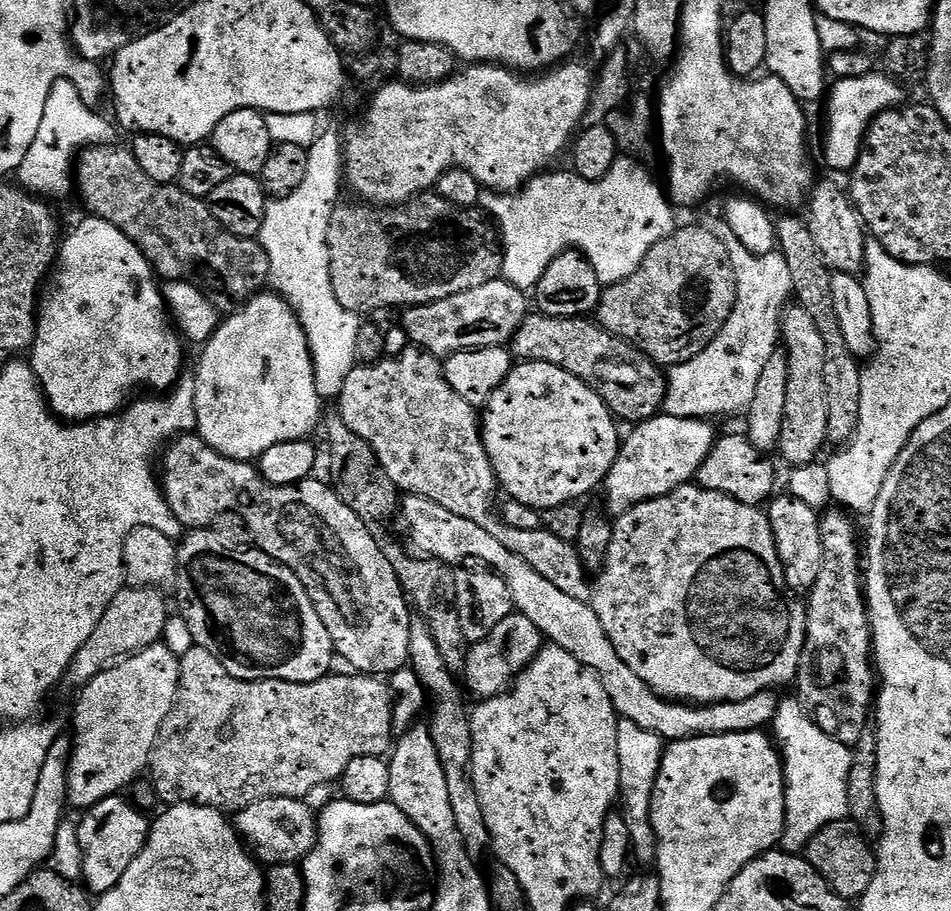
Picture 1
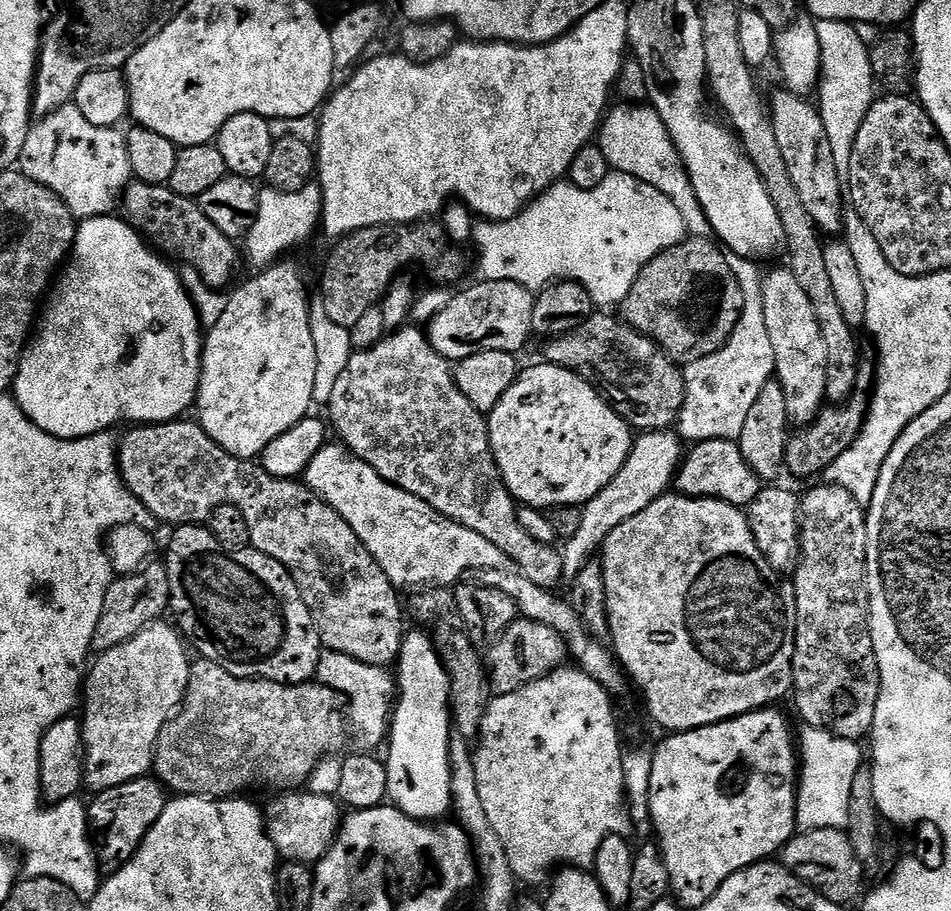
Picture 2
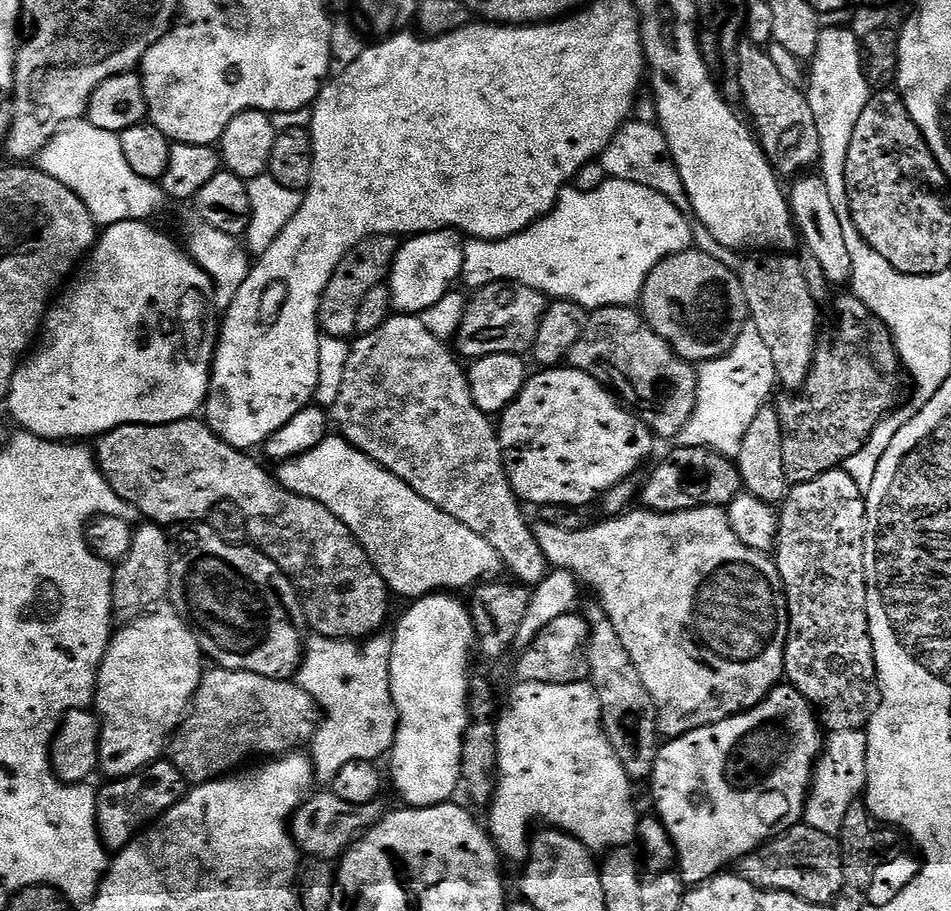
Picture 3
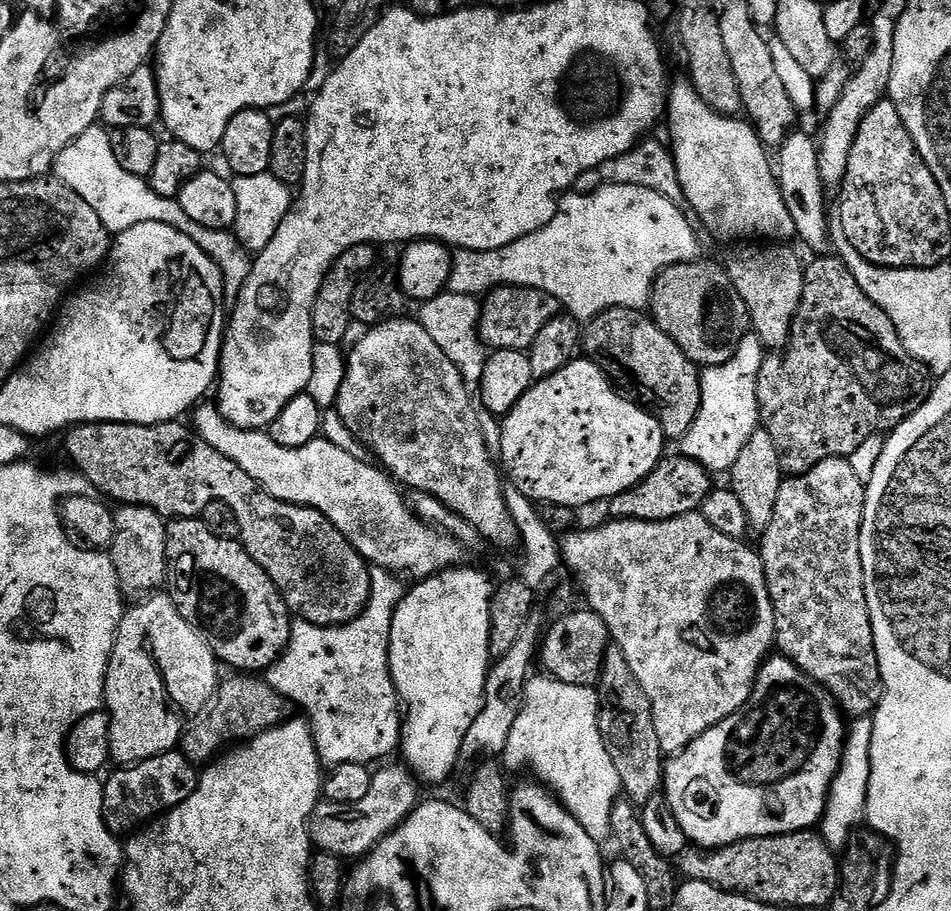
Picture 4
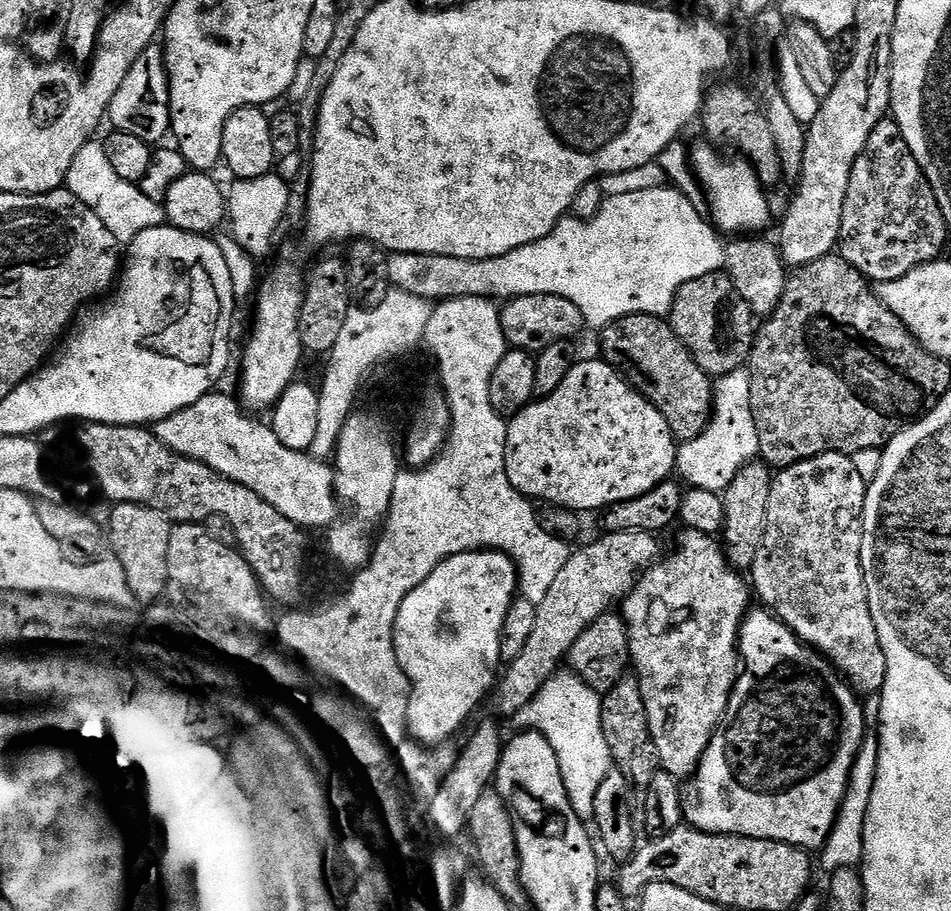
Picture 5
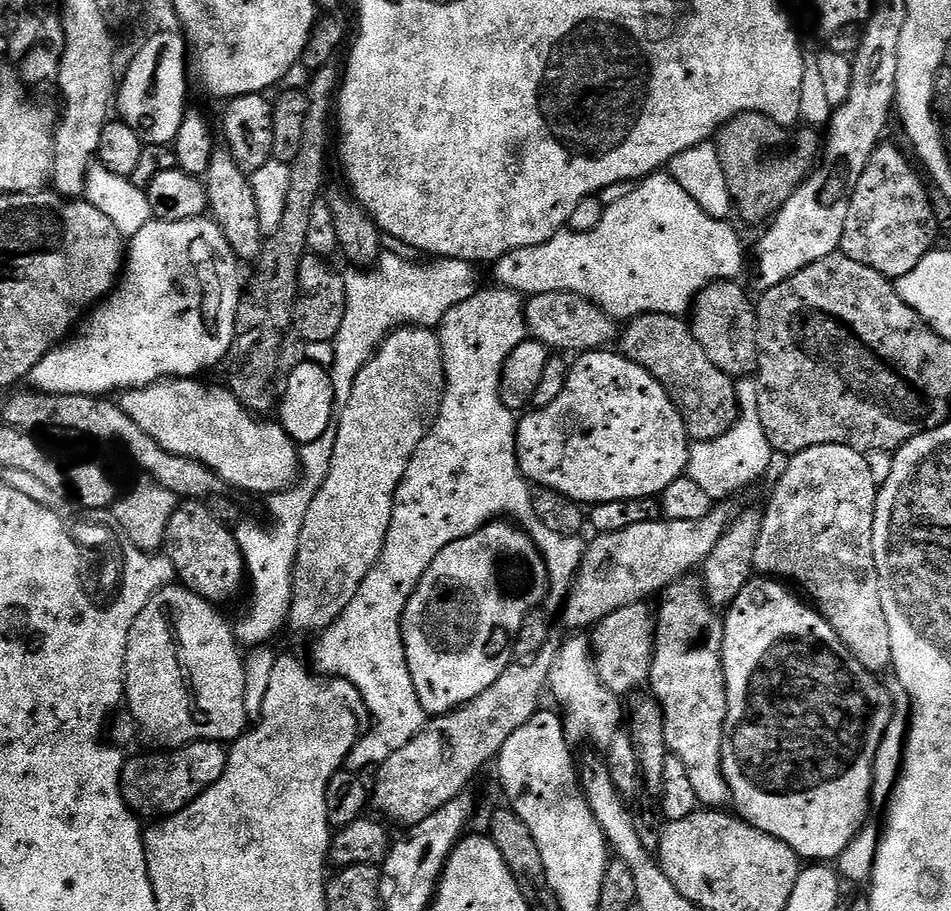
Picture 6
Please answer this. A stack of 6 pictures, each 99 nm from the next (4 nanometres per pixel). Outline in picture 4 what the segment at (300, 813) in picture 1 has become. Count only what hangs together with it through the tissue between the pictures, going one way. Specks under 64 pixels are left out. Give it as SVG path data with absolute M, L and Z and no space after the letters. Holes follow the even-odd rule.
M392 764L381 772L373 771L372 789L370 794L366 794L366 798L362 798L362 802L317 804L314 814L308 817L308 833L312 835L313 845L321 852L329 852L340 857L341 861L356 862L367 856L374 846L378 846L382 838L389 836L416 809L421 799L421 785L417 777L411 768L400 764Z

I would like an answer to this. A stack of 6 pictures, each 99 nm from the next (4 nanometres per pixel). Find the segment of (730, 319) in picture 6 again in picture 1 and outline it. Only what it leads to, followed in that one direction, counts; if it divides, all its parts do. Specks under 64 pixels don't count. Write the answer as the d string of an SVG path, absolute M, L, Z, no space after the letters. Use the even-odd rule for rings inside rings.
M680 226L648 251L640 268L630 274L630 278L609 284L601 291L600 305L594 316L600 327L645 352L655 364L671 366L690 362L690 358L702 354L702 350L718 338L722 326L726 326L726 318L730 318L734 310L735 301L736 269L732 267L726 246L701 226Z

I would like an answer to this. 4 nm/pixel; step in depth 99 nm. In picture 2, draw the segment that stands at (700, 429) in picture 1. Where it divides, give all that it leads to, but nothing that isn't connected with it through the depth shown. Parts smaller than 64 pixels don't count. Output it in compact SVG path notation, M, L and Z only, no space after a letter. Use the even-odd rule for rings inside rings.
M672 430L644 432L635 437L632 449L622 466L622 470L618 470L618 474L614 474L614 478L610 483L597 496L590 498L587 504L583 505L582 526L578 526L578 531L571 538L563 541L562 570L564 571L565 581L575 582L584 563L593 559L603 549L604 539L618 525L626 522L626 518L634 518L634 514L646 510L646 506L650 506L651 503L655 502L655 500L659 499L660 496L667 493L673 487L676 470L680 467L682 459L682 447L680 448L680 444L682 445L681 437Z

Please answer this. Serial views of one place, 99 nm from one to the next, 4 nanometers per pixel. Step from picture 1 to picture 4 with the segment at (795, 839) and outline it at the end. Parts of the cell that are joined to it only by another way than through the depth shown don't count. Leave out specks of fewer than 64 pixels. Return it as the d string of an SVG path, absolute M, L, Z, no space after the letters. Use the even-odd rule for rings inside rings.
M862 716L851 721L846 732L844 742L844 757L840 763L838 774L828 792L828 805L824 817L818 825L818 835L833 850L843 850L849 847L852 831L865 819L864 807L868 801L868 787L870 786L870 742L874 734L872 716Z

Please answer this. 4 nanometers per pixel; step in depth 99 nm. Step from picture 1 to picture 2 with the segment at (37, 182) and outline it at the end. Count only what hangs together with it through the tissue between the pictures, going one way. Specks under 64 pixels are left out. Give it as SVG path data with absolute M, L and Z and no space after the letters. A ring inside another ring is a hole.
M74 102L47 113L28 129L18 161L19 171L58 194L66 202L72 216L79 221L109 215L133 177L129 154L126 151L125 133L114 126L98 126L87 116L89 115Z

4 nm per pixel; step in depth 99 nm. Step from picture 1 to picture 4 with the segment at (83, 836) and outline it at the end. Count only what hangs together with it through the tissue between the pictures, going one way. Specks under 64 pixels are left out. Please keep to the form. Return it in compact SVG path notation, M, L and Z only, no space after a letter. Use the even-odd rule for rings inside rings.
M180 750L167 751L141 764L120 766L115 770L117 772L109 780L103 781L102 810L106 826L117 838L135 833L141 826L186 802L186 798L190 798L190 794L194 794L199 786L201 777L197 765L187 760Z

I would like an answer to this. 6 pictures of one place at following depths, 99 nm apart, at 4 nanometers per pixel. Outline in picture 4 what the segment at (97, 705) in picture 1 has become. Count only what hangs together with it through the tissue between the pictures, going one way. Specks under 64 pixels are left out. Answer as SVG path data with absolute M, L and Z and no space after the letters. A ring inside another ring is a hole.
M153 594L141 599L135 606L129 607L124 613L124 617L120 623L120 629L116 635L116 646L112 651L112 662L108 666L108 678L106 680L106 690L104 691L106 711L109 716L109 754L111 759L117 765L131 766L141 764L144 760L149 760L155 756L160 756L164 752L173 751L181 743L186 731L183 714L197 715L196 717L199 717L213 703L220 685L218 670L220 670L220 663L208 644L207 637L204 636L201 629L197 628L195 624L192 624L186 618L182 618L182 614L177 610L171 595Z

